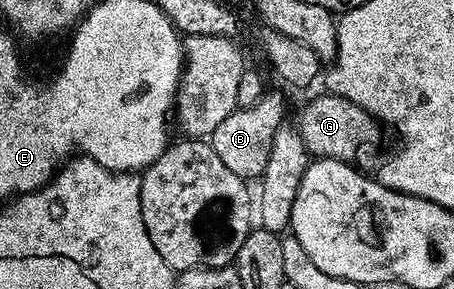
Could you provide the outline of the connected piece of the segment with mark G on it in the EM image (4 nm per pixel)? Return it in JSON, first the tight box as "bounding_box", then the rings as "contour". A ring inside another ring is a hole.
{"bounding_box":[298,95,380,162],"contour":[[[327,95],[316,97],[300,113],[298,128],[304,146],[313,158],[355,162],[363,145],[376,145],[380,141],[380,129],[376,118],[371,117],[362,107],[347,101],[345,97]]]}

